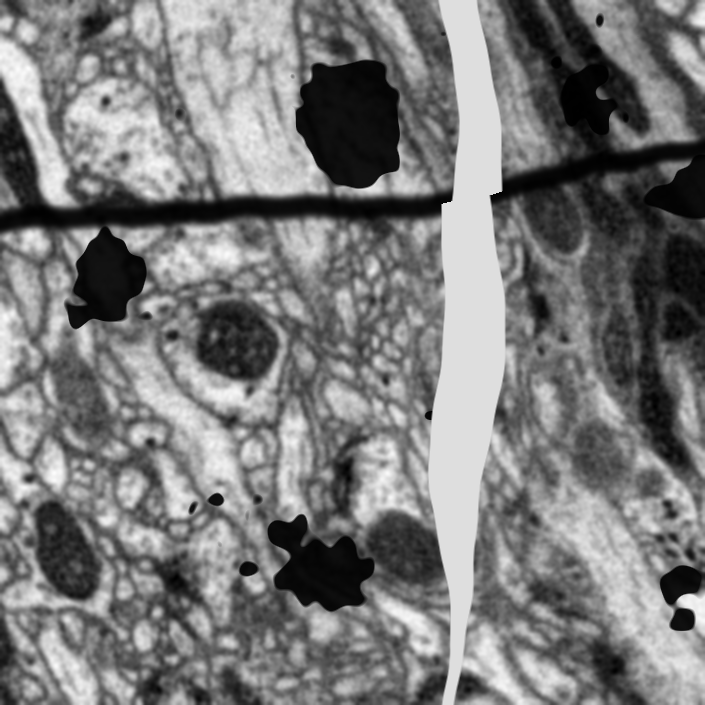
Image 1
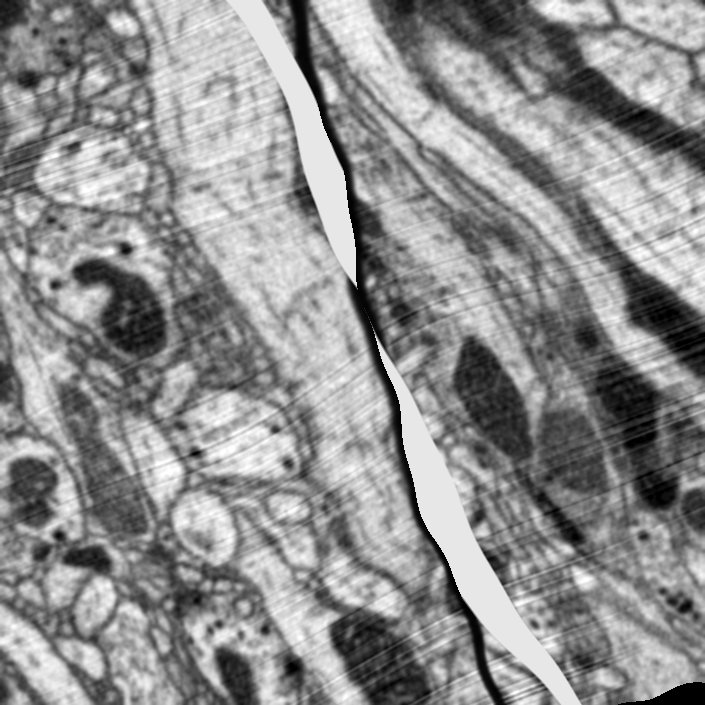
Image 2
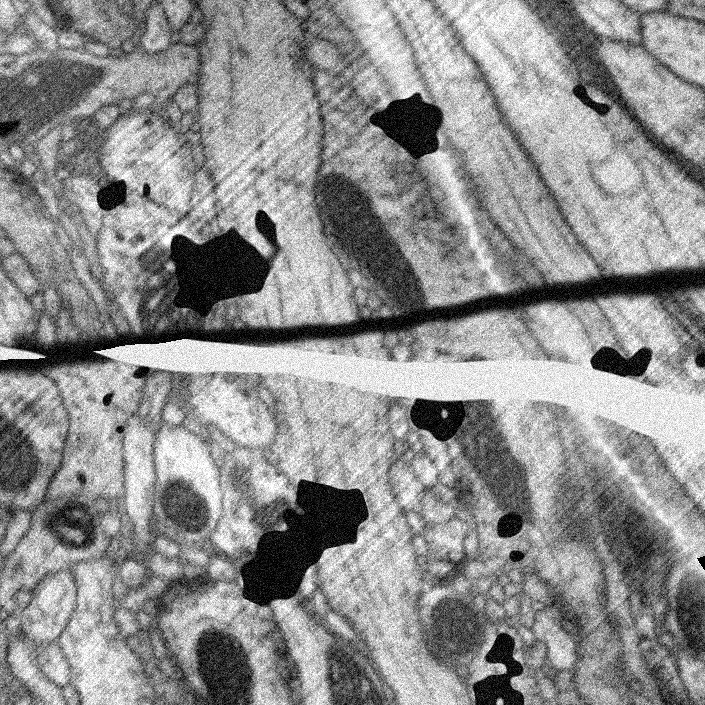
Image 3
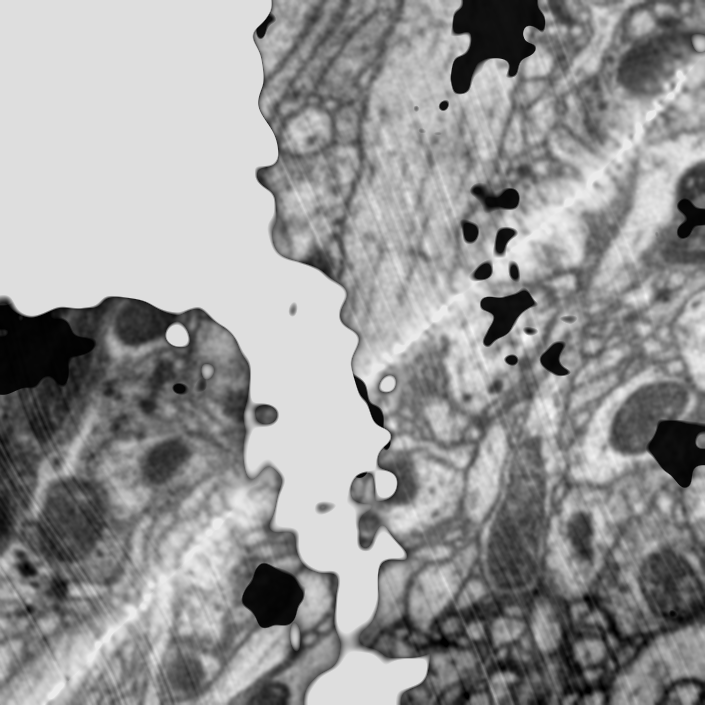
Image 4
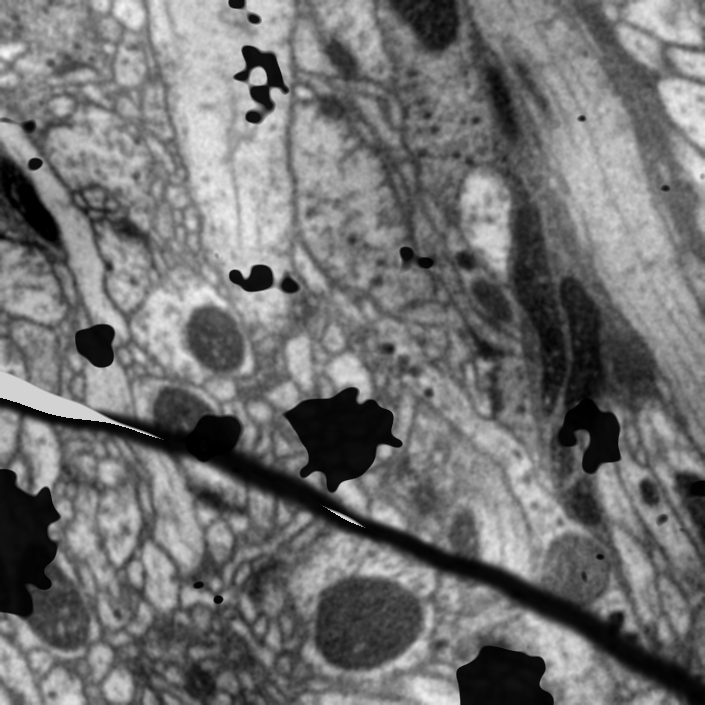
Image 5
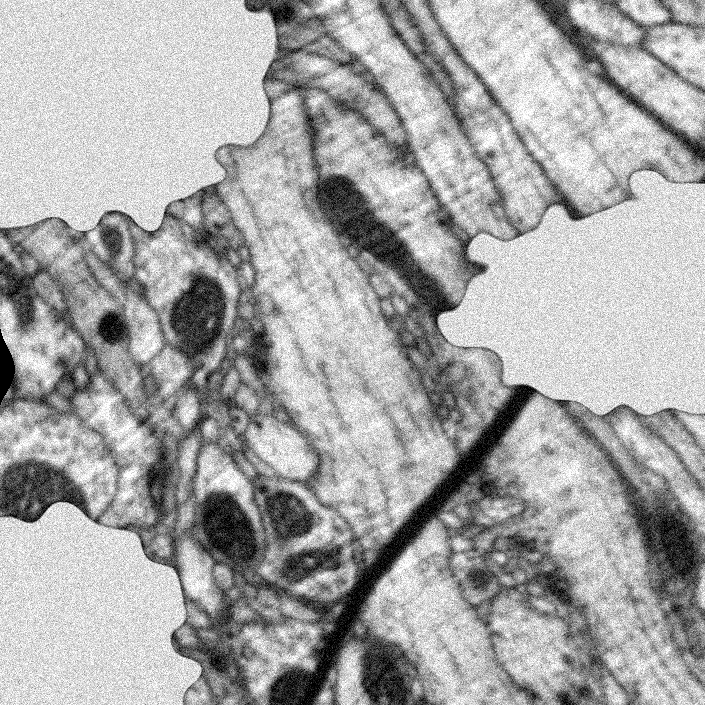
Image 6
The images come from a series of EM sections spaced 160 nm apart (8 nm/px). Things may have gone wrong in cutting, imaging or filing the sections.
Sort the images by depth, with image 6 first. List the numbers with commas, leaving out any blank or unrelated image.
6, 3, 2, 4, 1, 5

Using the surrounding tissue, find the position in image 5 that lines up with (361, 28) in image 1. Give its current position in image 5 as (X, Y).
(351, 83)

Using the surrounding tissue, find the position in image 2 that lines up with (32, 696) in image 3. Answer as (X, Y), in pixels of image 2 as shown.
(82, 703)

